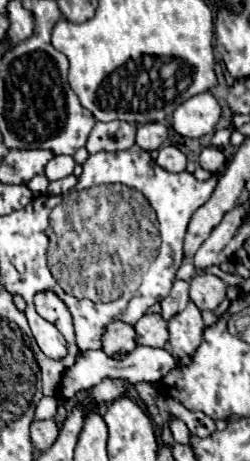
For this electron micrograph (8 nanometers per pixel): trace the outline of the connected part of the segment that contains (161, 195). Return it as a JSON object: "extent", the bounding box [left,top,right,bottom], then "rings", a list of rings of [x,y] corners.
{"extent":[79,145,217,301],"rings":[[[133,145],[127,151],[115,151],[115,153],[101,151],[97,155],[89,155],[89,159],[83,163],[83,173],[81,175],[83,175],[79,179],[81,187],[121,183],[121,185],[127,185],[127,187],[133,187],[133,189],[141,191],[145,195],[145,199],[149,201],[149,205],[155,209],[157,221],[159,221],[161,247],[159,247],[159,255],[153,259],[149,271],[143,275],[143,281],[141,281],[139,287],[155,289],[157,291],[155,301],[161,301],[169,293],[171,279],[175,281],[175,273],[183,263],[183,237],[185,237],[187,223],[189,223],[191,215],[199,209],[199,205],[203,205],[209,199],[209,195],[213,193],[213,187],[217,185],[217,175],[199,183],[187,171],[177,173],[177,175],[169,173],[169,171],[157,167],[157,163],[151,159],[151,155],[147,151],[141,151],[137,145]]]}

